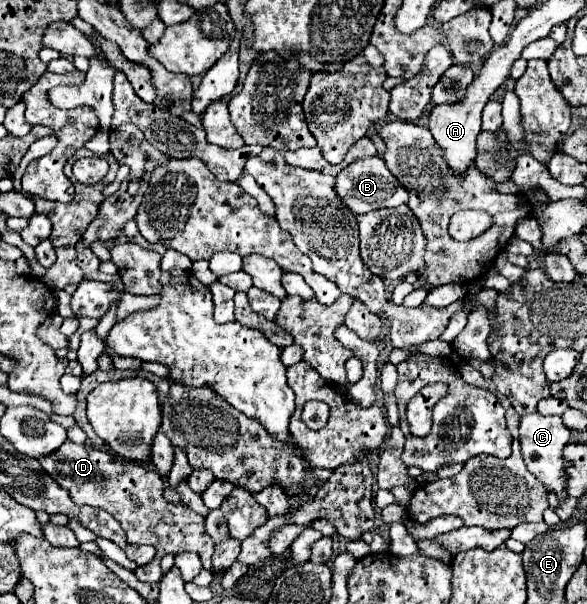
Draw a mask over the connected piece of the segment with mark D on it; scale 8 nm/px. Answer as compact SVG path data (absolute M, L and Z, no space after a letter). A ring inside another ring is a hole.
M69 439L61 445L61 449L51 453L51 457L43 457L39 463L55 481L59 481L59 485L63 485L63 489L71 493L71 499L77 505L91 505L109 511L121 523L123 531L127 533L127 541L149 543L157 549L155 561L135 571L139 581L149 585L159 583L163 575L159 569L159 559L167 553L177 555L181 551L195 551L201 557L203 567L215 575L211 565L215 543L205 533L205 519L193 509L187 509L187 505L171 505L163 497L163 481L151 465L131 463L115 457L113 453L99 451L91 445L77 445Z

